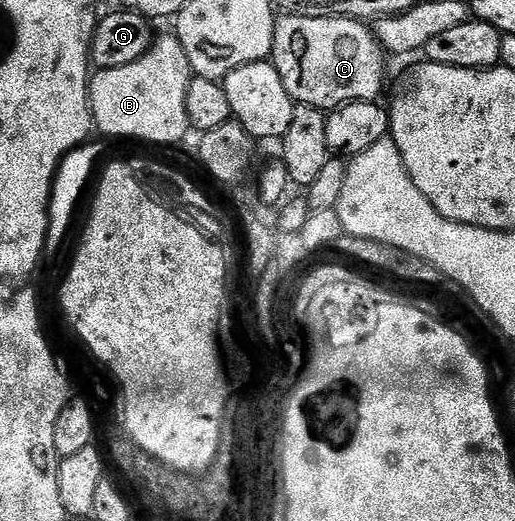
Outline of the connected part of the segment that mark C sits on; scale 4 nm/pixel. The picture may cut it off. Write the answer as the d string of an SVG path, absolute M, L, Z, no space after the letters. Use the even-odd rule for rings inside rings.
M349 16L277 17L272 63L295 104L333 110L357 100L379 99L386 80L387 53L365 23Z

